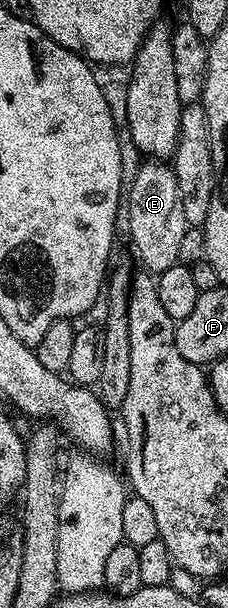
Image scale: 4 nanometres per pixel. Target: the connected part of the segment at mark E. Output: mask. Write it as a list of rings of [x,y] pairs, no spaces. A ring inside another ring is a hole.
[[[146,161],[142,168],[135,170],[135,177],[129,182],[126,195],[130,237],[142,261],[141,266],[151,274],[159,275],[179,262],[180,244],[189,228],[173,166],[166,161]]]

